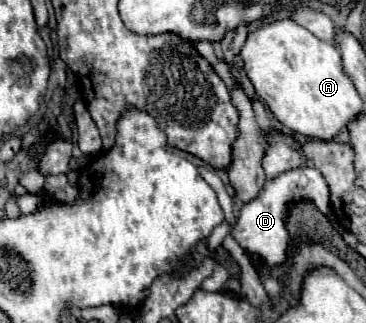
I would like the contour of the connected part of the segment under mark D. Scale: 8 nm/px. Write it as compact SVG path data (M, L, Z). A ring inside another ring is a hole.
M301 167L301 169L291 169L287 173L281 173L279 177L267 181L263 193L245 203L241 207L241 213L237 217L235 227L231 229L231 237L253 257L263 261L267 267L275 267L275 265L283 265L287 261L289 255L289 247L291 247L291 237L287 231L287 217L289 217L289 207L297 201L311 201L315 203L315 207L329 215L329 187L323 179L323 175L313 169L313 167Z

